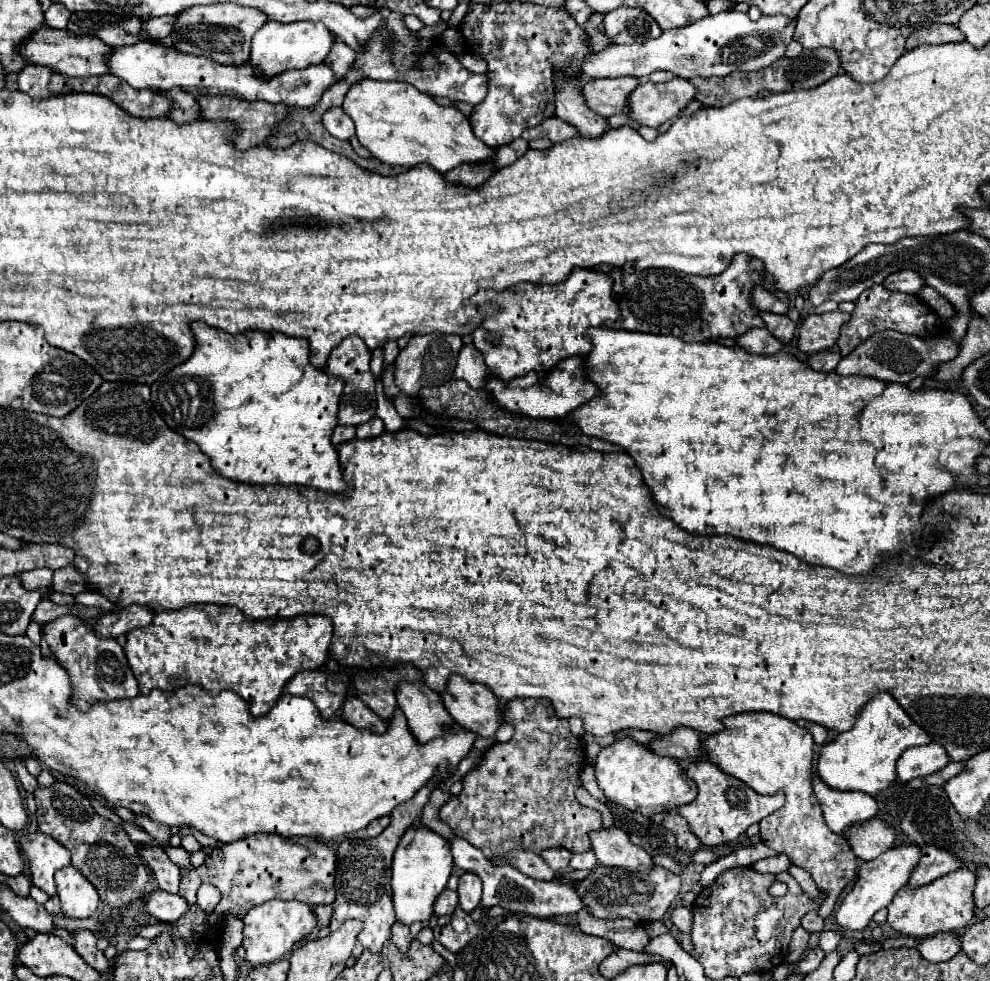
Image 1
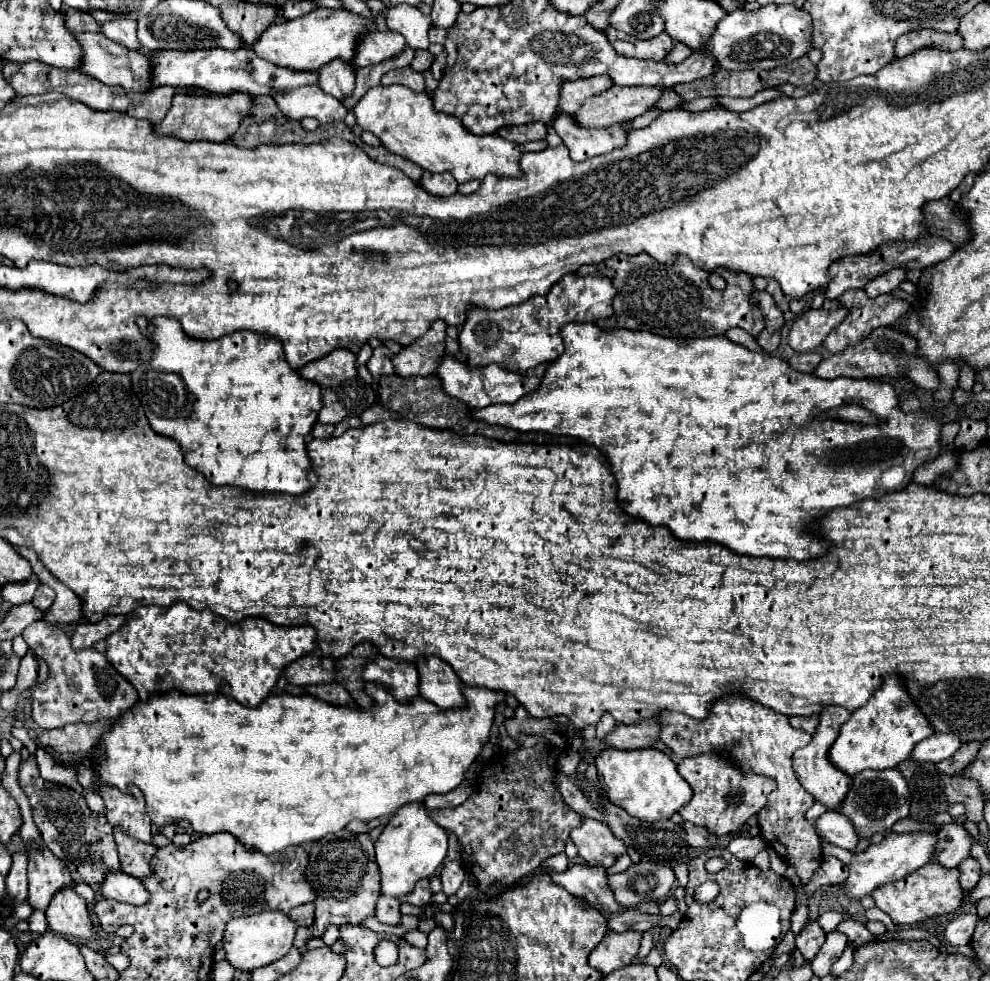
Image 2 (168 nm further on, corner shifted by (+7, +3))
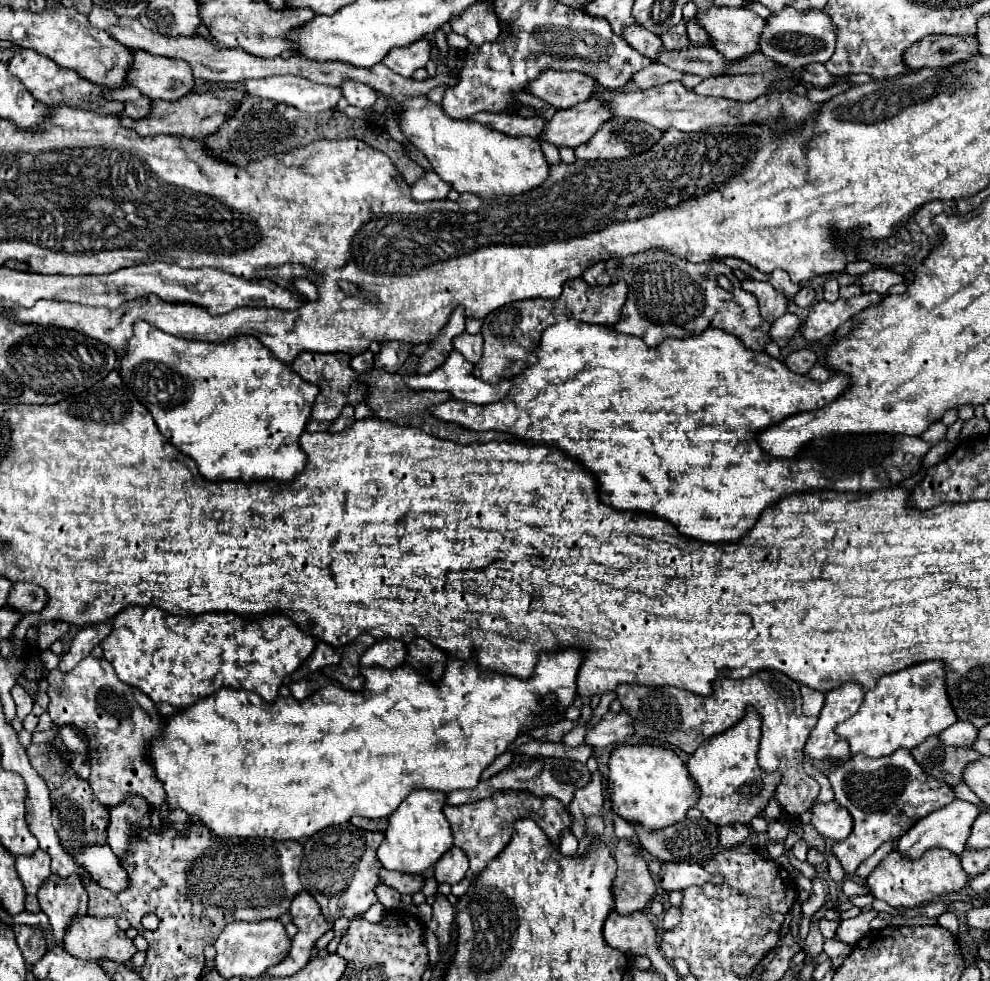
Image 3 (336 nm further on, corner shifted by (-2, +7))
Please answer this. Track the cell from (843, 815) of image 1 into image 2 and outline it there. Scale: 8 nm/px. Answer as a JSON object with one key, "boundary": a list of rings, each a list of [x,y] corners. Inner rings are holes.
{"boundary":[[[828,706],[820,712],[820,722],[812,734],[812,740],[810,744],[802,746],[800,750],[794,752],[794,772],[800,780],[800,784],[818,800],[822,802],[828,810],[838,810],[840,806],[840,800],[846,796],[848,792],[848,786],[852,784],[852,778],[848,774],[844,774],[840,768],[832,766],[830,758],[828,758],[828,752],[834,744],[834,740],[838,738],[838,732],[840,732],[840,726],[850,718],[850,712],[846,708],[840,708],[840,706]]]}

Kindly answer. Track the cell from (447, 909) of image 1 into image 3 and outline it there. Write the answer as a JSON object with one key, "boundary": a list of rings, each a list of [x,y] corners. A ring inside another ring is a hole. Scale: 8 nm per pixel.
{"boundary":[[[381,870],[381,878],[387,886],[397,888],[401,894],[415,894],[423,890],[425,876],[421,874],[401,874],[401,872],[391,872],[391,870]]]}

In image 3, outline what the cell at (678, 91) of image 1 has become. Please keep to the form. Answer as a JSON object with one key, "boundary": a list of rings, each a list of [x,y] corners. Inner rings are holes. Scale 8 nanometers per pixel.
{"boundary":[[[589,98],[573,108],[557,110],[551,122],[547,122],[541,140],[555,146],[579,146],[587,142],[601,124],[613,118],[613,110],[599,98]]]}

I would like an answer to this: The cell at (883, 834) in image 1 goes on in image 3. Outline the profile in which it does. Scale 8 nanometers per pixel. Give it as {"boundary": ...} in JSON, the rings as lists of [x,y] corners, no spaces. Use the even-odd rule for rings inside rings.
{"boundary":[[[835,800],[827,804],[813,804],[811,824],[821,836],[837,842],[845,840],[845,836],[853,832],[853,820],[849,812],[843,806],[839,806]]]}

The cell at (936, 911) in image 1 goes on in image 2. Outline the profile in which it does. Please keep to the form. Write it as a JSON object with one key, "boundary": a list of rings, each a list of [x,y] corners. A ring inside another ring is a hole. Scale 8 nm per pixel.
{"boundary":[[[928,862],[924,868],[918,868],[916,872],[892,882],[892,884],[882,884],[872,892],[872,898],[876,906],[886,912],[894,924],[914,924],[920,920],[926,920],[930,916],[942,916],[942,914],[952,914],[962,906],[964,892],[958,882],[960,870],[948,870],[938,862]]]}

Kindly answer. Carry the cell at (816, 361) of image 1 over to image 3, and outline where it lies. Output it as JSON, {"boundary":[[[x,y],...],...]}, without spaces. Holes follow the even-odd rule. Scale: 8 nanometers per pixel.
{"boundary":[[[797,350],[785,358],[785,364],[797,374],[807,374],[817,364],[817,354],[811,350]]]}

